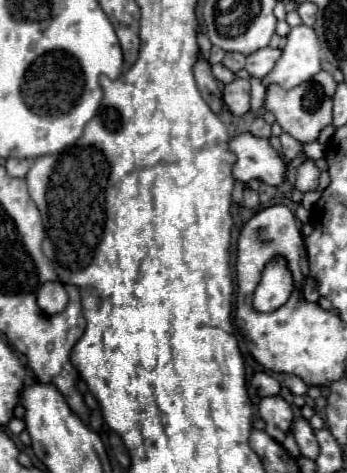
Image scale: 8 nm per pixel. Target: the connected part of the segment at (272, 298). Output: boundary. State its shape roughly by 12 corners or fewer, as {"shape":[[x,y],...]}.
{"shape":[[282,256],[264,268],[254,310],[276,310],[294,280]]}

